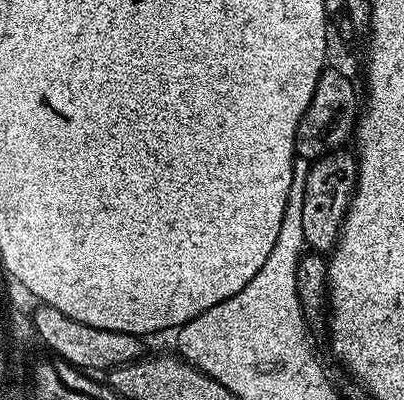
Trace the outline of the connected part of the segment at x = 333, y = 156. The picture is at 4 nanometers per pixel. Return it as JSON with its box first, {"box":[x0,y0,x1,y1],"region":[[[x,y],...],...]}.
{"box":[302,148,357,252],"region":[[[341,148],[323,154],[307,167],[306,188],[302,196],[302,232],[304,245],[309,251],[328,252],[336,245],[348,205],[352,203],[352,193],[356,191],[357,165],[357,155],[351,149]]]}

